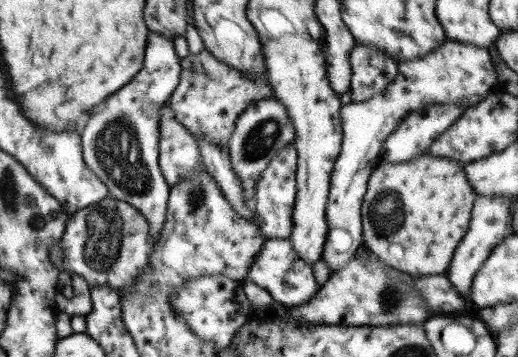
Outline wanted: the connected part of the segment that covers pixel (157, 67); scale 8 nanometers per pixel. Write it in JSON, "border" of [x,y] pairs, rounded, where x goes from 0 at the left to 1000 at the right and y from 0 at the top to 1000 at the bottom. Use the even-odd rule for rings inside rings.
{"border":[[[290,87],[280,129],[274,196],[245,235],[237,252],[222,258],[195,319],[172,331],[168,353],[156,364],[156,409],[160,448],[172,473],[207,521],[208,543],[220,557],[245,566],[288,622],[292,686],[307,672],[320,616],[320,591],[328,521],[322,515],[307,465],[307,303],[330,272],[342,246],[351,207],[349,160],[342,154],[334,126],[334,104]]]}

